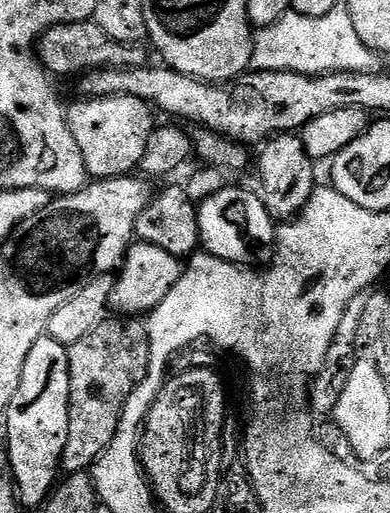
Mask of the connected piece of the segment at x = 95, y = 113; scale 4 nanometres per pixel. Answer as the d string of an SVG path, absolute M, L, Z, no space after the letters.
M123 94L111 98L86 98L81 101L67 105L65 111L72 140L76 140L80 156L84 156L87 175L94 180L133 175L141 167L148 140L156 128L155 111L150 103L136 96Z

